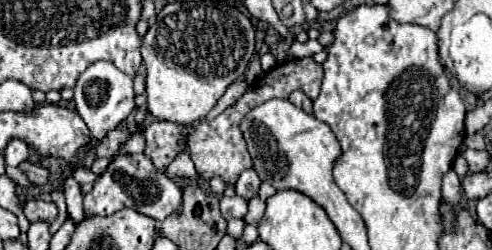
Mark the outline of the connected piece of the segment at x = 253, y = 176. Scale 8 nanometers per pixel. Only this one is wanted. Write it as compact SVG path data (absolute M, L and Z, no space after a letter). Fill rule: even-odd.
M249 168L249 170L245 170L245 172L239 176L239 180L237 180L237 184L235 184L235 190L237 190L237 194L239 194L241 198L251 200L251 198L255 198L255 196L259 194L259 186L261 186L261 180L259 180L257 172Z

